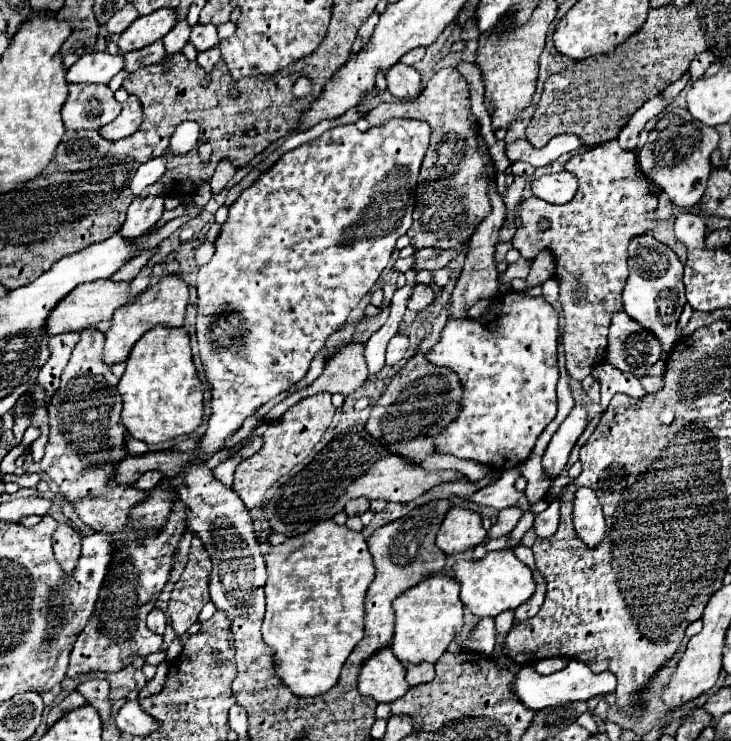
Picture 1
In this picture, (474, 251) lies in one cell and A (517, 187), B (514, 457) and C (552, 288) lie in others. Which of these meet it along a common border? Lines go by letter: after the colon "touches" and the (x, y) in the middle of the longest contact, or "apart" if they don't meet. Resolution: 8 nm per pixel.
A: touches (507, 211)
B: touches (458, 318)
C: apart

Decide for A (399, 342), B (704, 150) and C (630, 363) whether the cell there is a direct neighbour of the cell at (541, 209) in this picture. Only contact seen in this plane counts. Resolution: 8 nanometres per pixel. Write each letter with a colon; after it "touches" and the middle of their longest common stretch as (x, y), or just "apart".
A: apart
B: touches (642, 170)
C: touches (607, 334)

